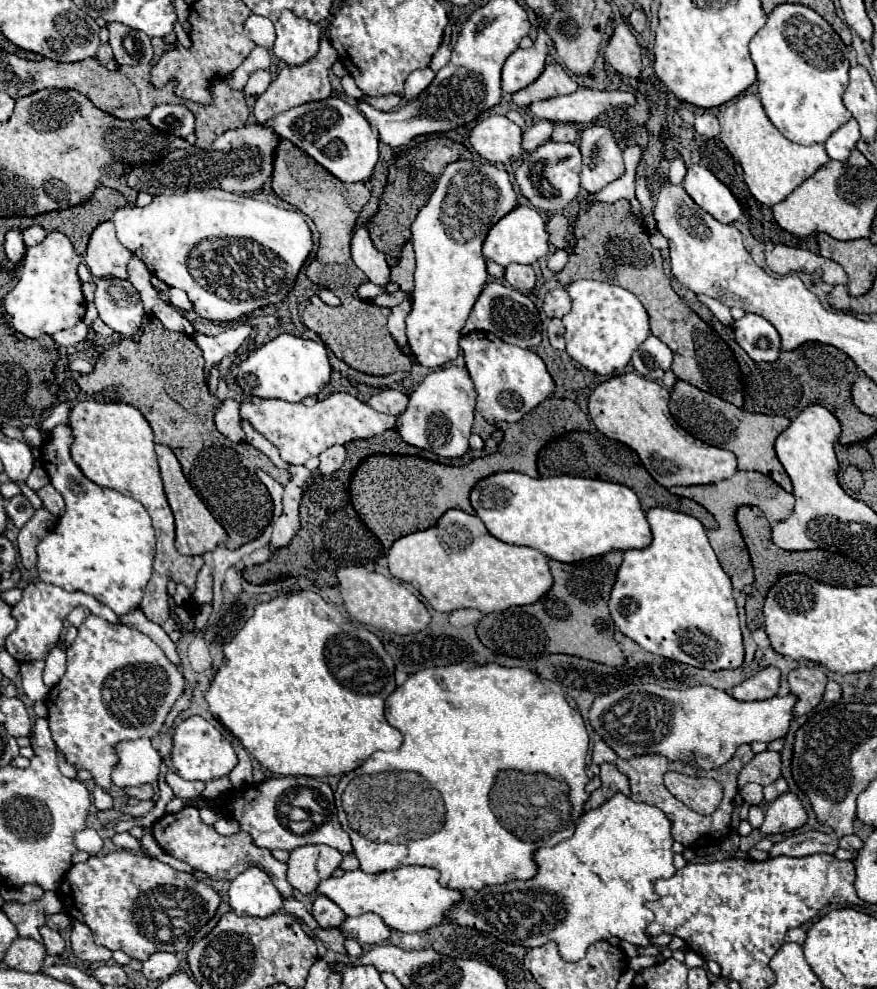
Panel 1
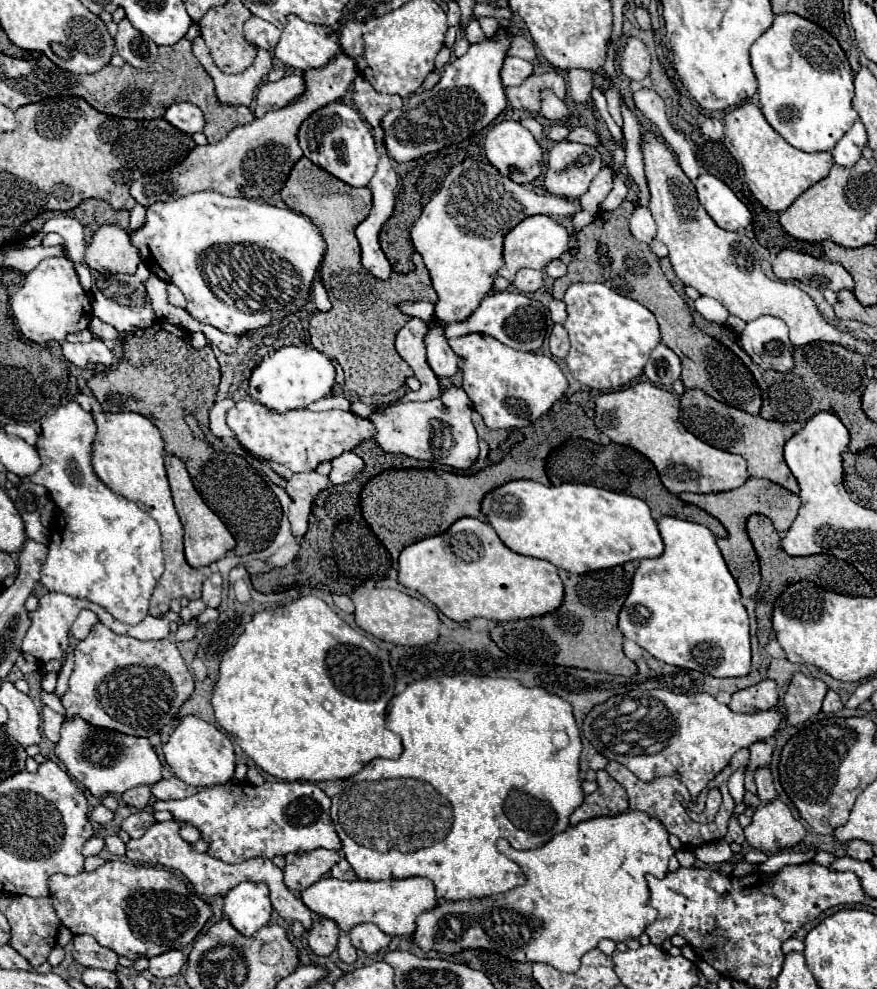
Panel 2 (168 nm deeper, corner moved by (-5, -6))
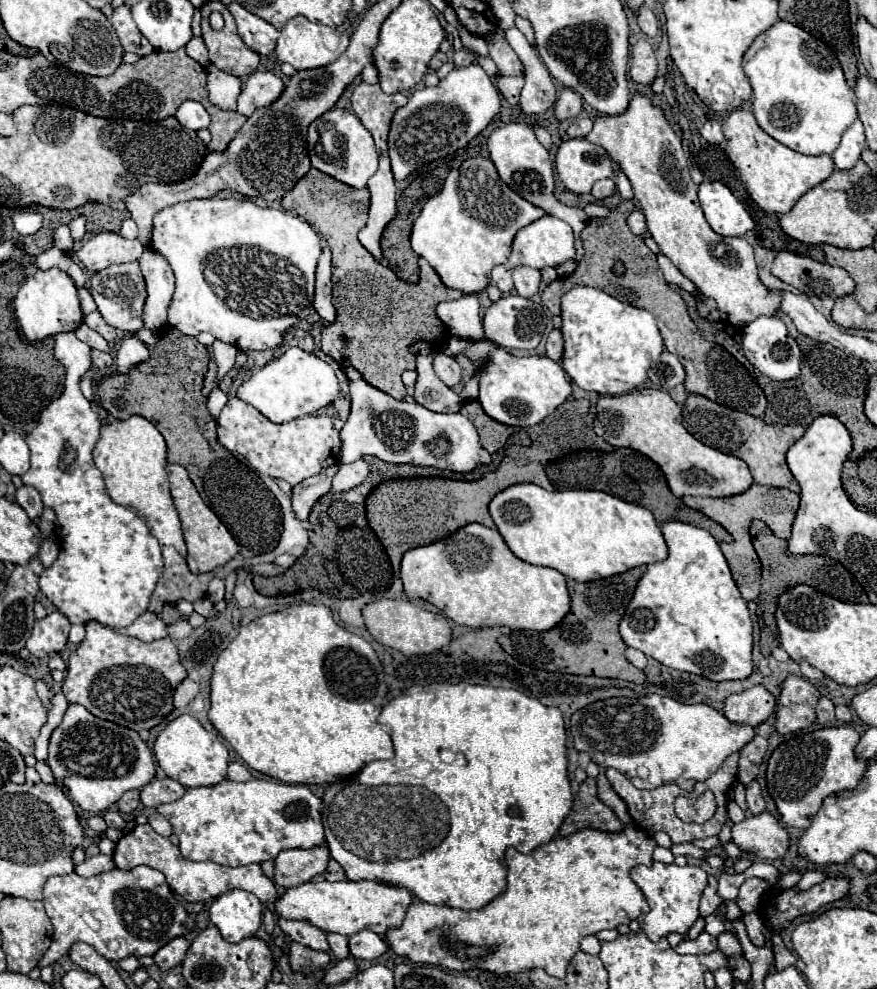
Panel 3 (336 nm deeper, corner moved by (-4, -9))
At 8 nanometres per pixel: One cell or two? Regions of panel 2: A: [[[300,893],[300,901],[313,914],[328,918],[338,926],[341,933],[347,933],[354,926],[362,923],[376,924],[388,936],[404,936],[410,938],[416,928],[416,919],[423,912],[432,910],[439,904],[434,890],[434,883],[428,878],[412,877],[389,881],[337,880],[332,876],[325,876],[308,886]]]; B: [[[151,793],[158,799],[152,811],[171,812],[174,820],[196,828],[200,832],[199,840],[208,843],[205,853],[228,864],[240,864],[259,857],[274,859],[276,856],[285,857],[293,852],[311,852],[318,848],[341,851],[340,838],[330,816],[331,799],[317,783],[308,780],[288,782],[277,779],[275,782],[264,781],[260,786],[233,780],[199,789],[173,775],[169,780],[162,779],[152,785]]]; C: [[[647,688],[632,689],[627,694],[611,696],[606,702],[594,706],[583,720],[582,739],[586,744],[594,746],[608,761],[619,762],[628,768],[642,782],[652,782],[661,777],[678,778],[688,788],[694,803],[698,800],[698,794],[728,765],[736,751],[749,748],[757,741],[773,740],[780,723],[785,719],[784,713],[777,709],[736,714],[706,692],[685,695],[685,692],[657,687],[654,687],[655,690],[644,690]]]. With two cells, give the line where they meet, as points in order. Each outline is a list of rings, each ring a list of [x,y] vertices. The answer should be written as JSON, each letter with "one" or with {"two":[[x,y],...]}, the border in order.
{"A":"one","B":{"two":[[198,788],[193,794],[181,799],[158,800]]},"C":"one"}

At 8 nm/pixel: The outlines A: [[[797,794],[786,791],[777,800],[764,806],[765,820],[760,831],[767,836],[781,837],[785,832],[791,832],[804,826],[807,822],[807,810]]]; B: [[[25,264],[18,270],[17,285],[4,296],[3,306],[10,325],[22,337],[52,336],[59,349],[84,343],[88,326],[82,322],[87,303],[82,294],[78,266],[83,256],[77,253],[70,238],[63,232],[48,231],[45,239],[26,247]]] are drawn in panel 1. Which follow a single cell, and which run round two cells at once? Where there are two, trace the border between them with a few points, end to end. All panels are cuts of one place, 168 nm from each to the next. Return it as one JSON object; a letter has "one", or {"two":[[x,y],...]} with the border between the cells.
{"A":"one","B":{"two":[[81,322],[79,321],[71,327],[61,329],[51,335]]}}

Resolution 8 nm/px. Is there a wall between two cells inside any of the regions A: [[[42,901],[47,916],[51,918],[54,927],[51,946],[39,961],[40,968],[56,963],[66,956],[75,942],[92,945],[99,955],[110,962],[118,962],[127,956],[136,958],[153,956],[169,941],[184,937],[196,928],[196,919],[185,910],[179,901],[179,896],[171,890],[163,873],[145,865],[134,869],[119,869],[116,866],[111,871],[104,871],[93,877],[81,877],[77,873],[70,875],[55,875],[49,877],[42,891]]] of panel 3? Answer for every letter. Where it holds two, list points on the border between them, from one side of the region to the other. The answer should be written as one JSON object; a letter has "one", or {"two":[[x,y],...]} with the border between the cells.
{"A":"one"}

